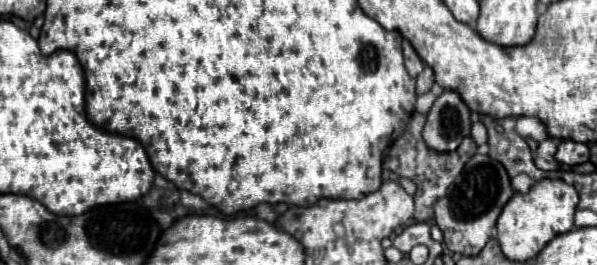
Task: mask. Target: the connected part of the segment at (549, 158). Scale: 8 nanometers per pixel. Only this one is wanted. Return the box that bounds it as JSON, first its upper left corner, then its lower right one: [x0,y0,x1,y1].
[534,137,560,171]

